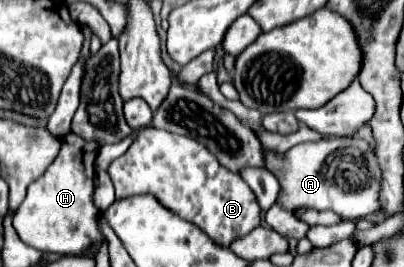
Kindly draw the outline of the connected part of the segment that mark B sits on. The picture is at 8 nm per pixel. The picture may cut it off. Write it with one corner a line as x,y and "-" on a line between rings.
157,128
145,130
131,148
109,166
107,172
115,184
117,200
149,192
151,196
157,196
165,208
177,212
183,220
197,224
197,228
207,236
213,236
219,244
225,244
225,248
259,226
261,208
251,188
239,174
221,166
217,158
193,138

